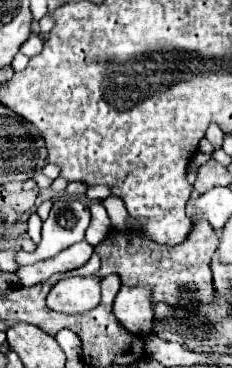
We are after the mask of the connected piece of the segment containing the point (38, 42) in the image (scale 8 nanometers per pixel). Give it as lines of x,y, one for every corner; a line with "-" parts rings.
32,34
32,36
22,44
20,52
22,52
24,56
32,58
32,56
36,56
36,54
42,50
42,44
44,44
44,40
42,40
40,36
34,36
34,34

